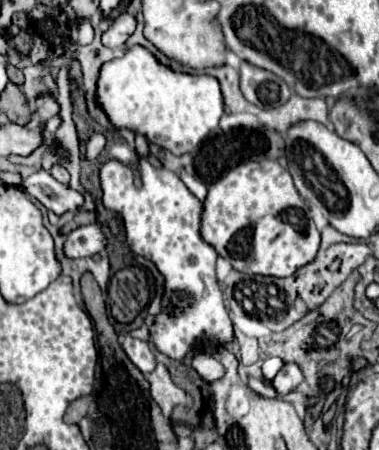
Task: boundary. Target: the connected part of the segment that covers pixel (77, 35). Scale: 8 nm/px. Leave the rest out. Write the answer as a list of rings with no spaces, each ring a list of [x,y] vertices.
[[[84,20],[84,22],[80,22],[78,28],[70,28],[70,30],[68,30],[68,36],[70,36],[78,46],[84,46],[84,44],[92,42],[94,30],[92,30],[92,26]]]

